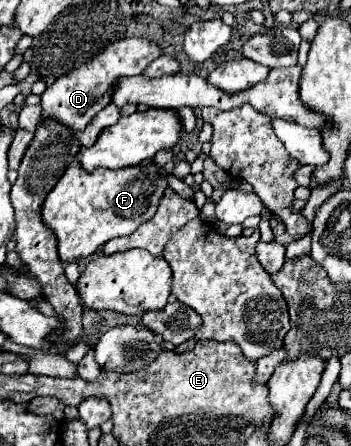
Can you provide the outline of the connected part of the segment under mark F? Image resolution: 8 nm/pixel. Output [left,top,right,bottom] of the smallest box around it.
[42,161,168,263]

